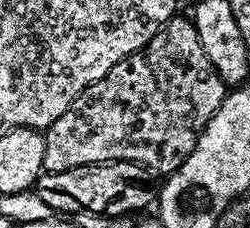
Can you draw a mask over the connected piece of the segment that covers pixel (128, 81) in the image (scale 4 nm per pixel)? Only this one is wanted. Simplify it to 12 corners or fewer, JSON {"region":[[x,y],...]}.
{"region":[[175,16],[46,127],[43,171],[169,176],[228,87]]}

